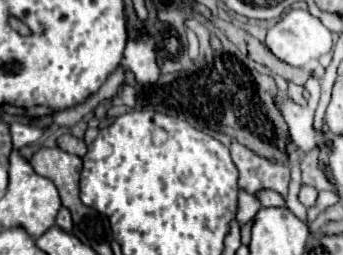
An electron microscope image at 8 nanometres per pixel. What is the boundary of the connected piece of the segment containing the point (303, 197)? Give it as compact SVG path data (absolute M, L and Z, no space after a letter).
M302 186L302 188L300 188L300 194L298 194L298 200L300 200L306 208L310 208L310 206L314 206L316 196L318 196L318 192L316 192L312 186Z

